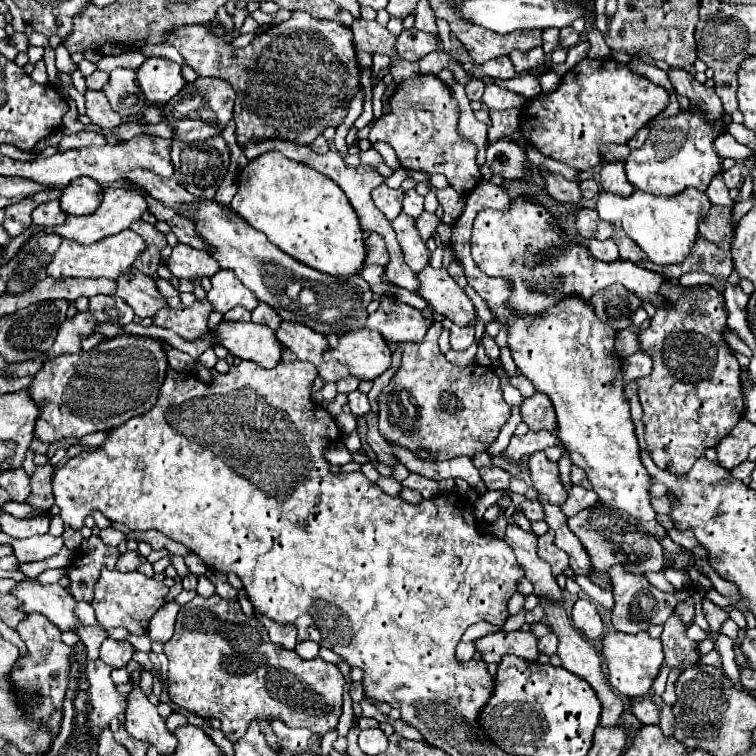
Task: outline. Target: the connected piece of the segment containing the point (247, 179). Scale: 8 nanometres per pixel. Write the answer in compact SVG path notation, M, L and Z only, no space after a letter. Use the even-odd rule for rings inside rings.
M261 154L241 170L239 190L231 200L231 208L255 230L265 232L265 236L283 252L315 270L327 272L331 276L351 276L363 268L363 232L359 228L357 214L353 206L349 206L345 194L341 194L341 188L335 182L329 182L329 178L317 174L317 170L309 170L309 166L301 166L299 162L285 158L283 154Z

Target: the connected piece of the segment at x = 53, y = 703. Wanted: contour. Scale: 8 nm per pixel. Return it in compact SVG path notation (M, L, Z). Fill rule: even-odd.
M31 612L25 620L21 620L17 630L21 640L27 644L27 654L19 656L19 660L11 670L9 678L13 684L13 694L17 698L17 704L25 710L25 716L31 722L45 726L47 732L55 738L63 718L63 702L69 682L69 668L71 668L69 666L71 646L63 644L61 630L57 630L57 626L53 626L45 616L35 612Z

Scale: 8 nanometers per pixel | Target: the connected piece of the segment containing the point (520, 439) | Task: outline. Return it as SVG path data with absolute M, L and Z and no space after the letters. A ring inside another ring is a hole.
M529 430L525 436L513 436L509 446L503 450L505 456L513 460L521 460L523 454L533 454L537 450L543 450L547 446L555 446L557 436L555 432L533 432Z

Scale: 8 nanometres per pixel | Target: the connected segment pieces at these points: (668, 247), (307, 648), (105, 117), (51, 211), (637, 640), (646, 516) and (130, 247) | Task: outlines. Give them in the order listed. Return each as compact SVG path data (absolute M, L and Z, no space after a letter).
M687 188L677 196L653 196L641 190L635 190L631 196L621 198L611 192L601 192L597 200L597 212L607 222L621 222L629 238L633 238L639 248L655 264L679 264L687 258L689 250L699 238L699 224L711 210L709 198L695 190Z
M299 642L295 650L299 650L303 654L303 658L319 656L319 644L317 642Z
M87 90L85 104L87 104L87 116L91 118L93 124L97 124L101 128L121 124L121 116L117 112L113 112L113 108L109 106L109 100L105 98L105 94L101 90L99 92Z
M59 200L45 202L33 210L33 222L39 226L61 226L65 222L67 214L61 210Z
M609 632L603 638L603 654L607 658L607 674L609 684L629 698L643 698L649 694L655 678L659 676L659 668L663 664L663 648L661 640L651 638L647 632L639 634L623 634L623 632Z
M479 182L477 188L467 194L465 210L453 224L451 248L455 258L463 264L467 282L481 294L497 318L507 320L509 346L519 372L527 376L539 392L549 394L557 412L557 436L569 450L573 464L587 472L587 478L599 500L633 516L649 534L661 542L669 534L657 520L657 512L651 504L653 496L649 488L653 478L645 472L641 462L635 424L629 416L629 400L623 394L621 360L611 356L617 332L611 326L599 322L593 314L593 308L581 298L567 298L565 302L559 302L539 316L519 316L511 312L507 308L507 298L511 292L509 280L485 276L471 258L469 238L477 212L485 208L505 210L507 206L509 196L501 186Z
M123 230L115 236L103 238L95 244L89 246L81 246L79 242L73 240L63 240L59 250L53 254L53 260L47 268L49 276L53 278L67 278L67 276L77 276L77 278L111 278L117 280L121 274L125 274L125 270L129 270L133 266L133 262L139 258L139 254L145 252L145 242L143 238L133 232L133 230Z

